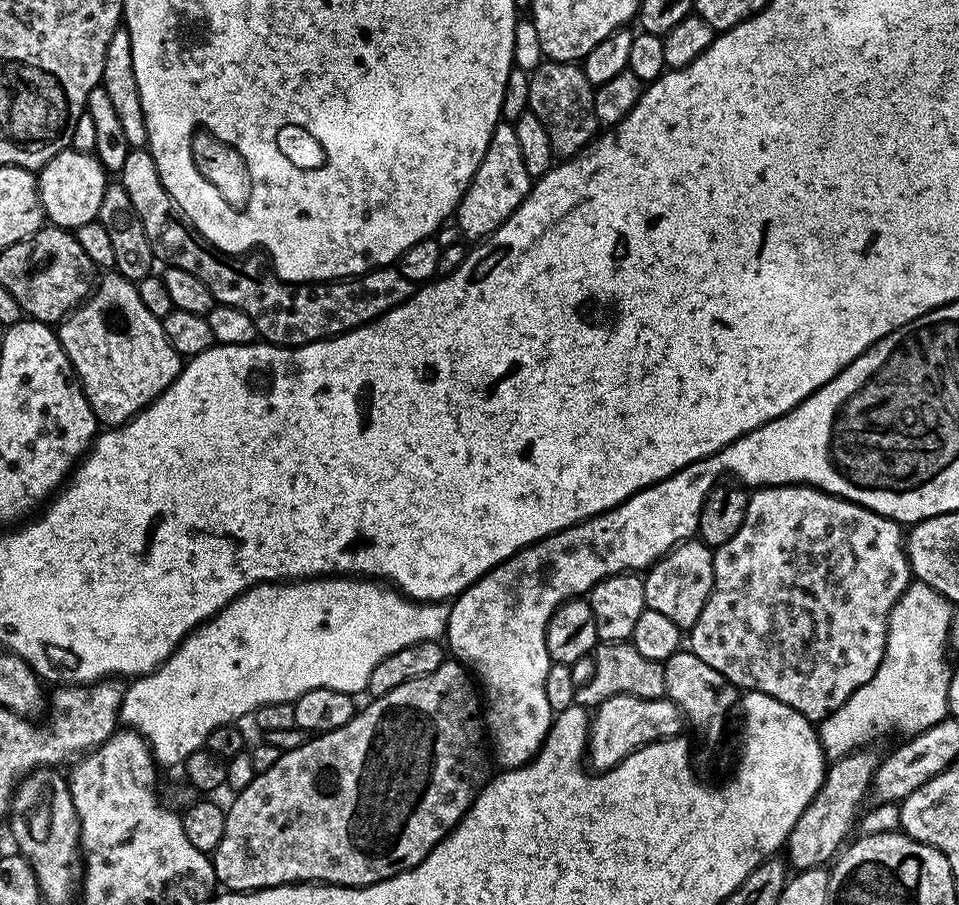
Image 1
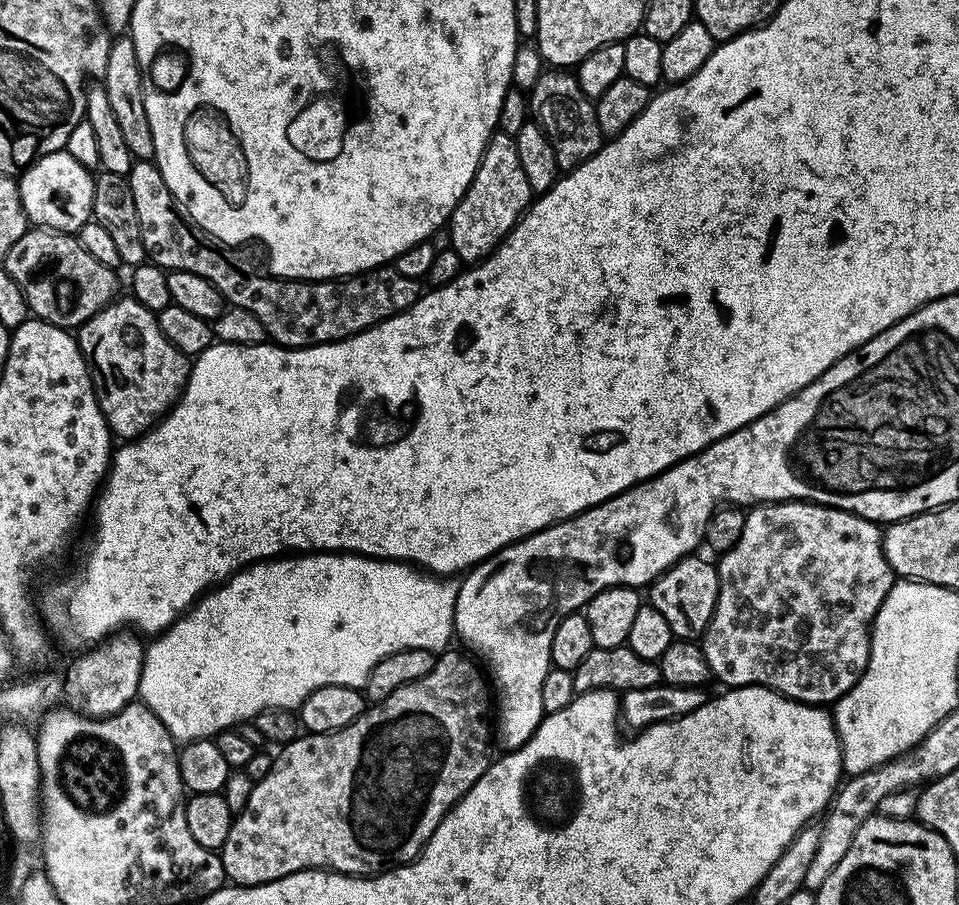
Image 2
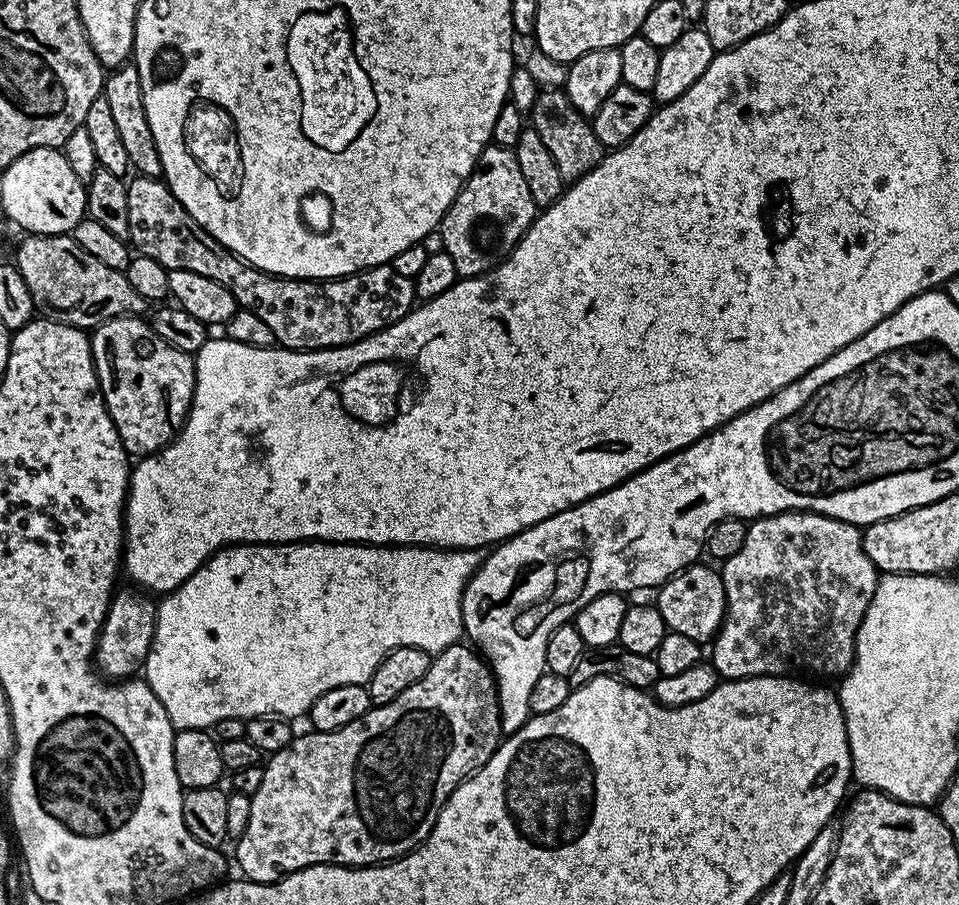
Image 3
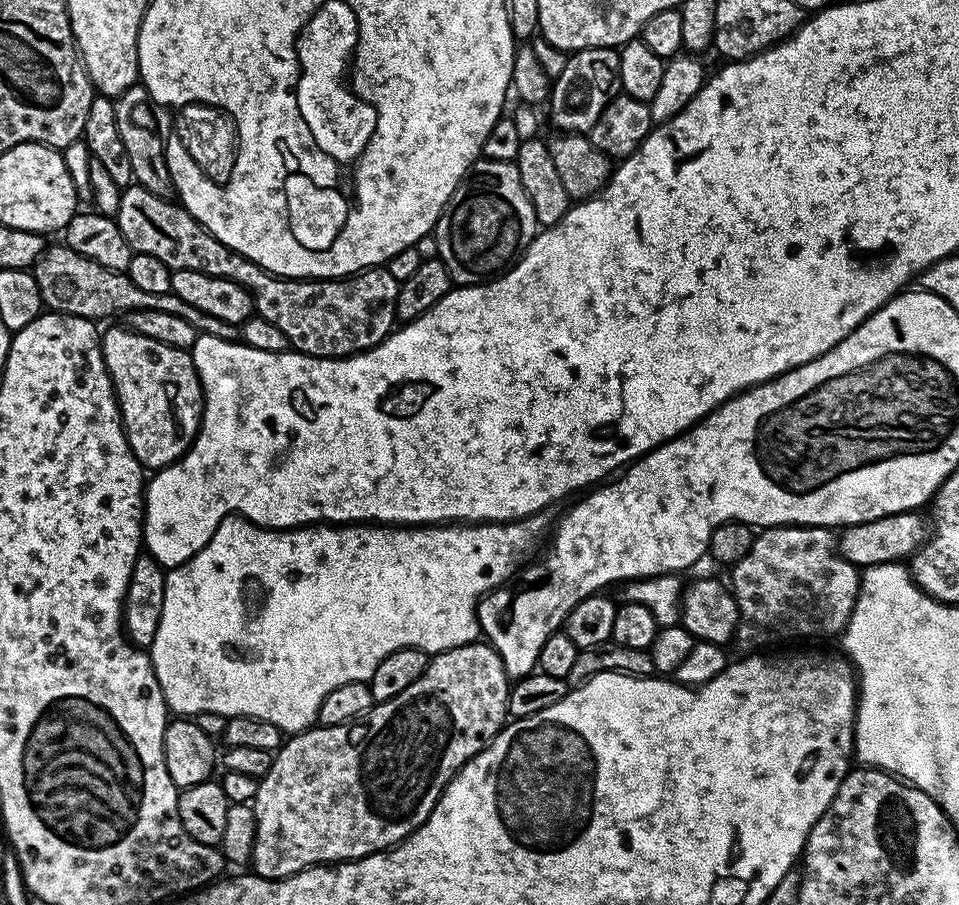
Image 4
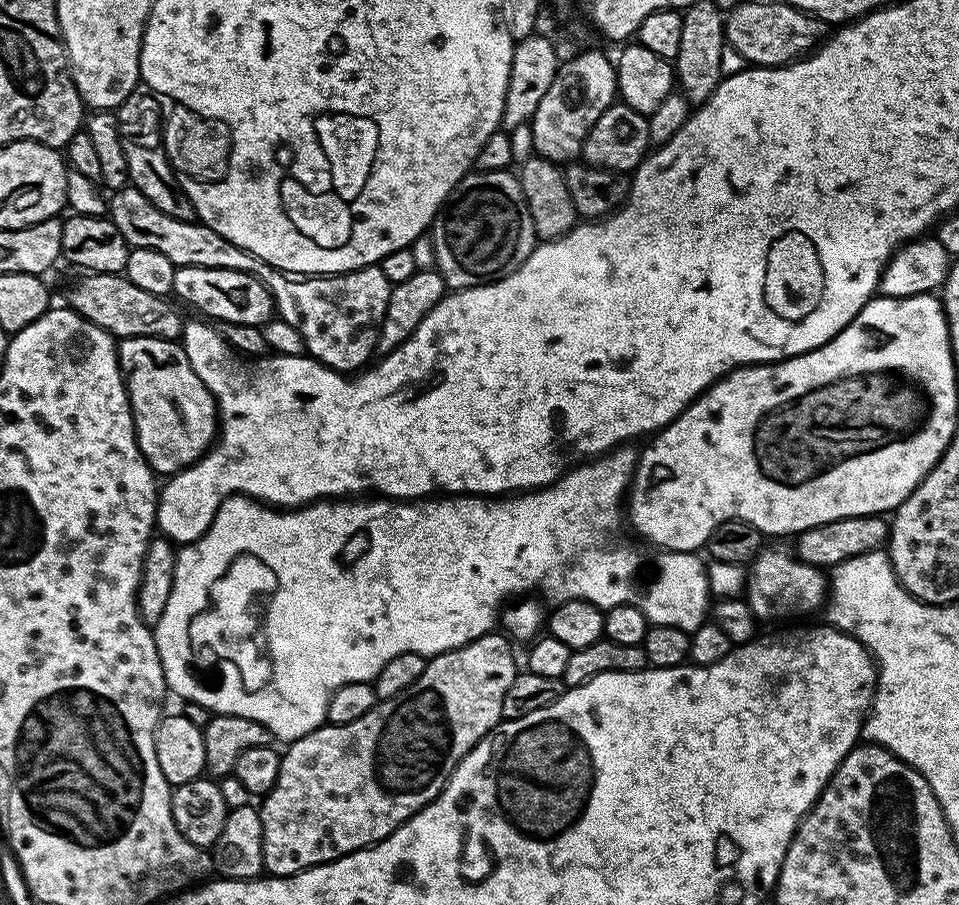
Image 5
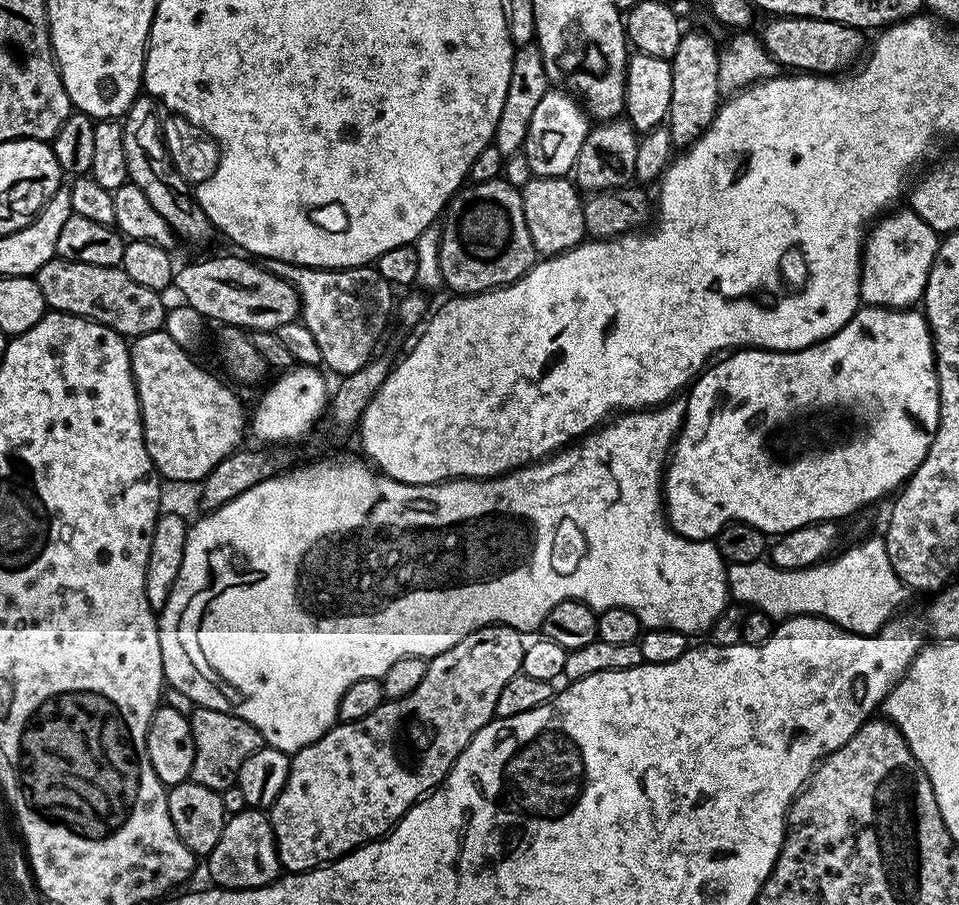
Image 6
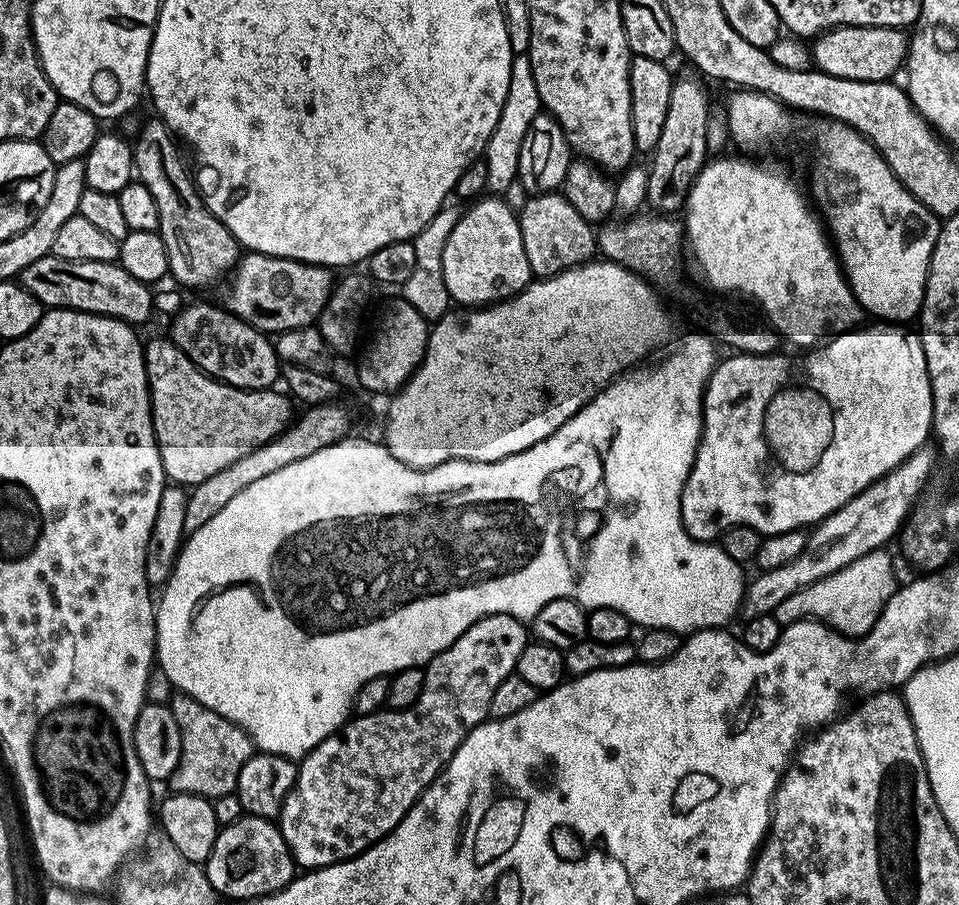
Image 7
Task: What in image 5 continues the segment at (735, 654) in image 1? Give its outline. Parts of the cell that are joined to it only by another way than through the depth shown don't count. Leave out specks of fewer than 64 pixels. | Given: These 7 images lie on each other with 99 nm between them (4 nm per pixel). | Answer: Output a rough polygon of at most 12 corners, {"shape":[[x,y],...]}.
{"shape":[[765,546],[746,568],[757,621],[825,607],[830,580],[795,551]]}

